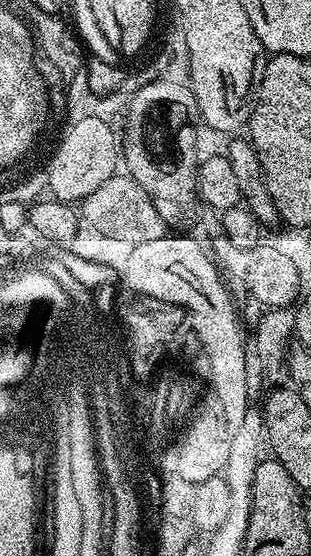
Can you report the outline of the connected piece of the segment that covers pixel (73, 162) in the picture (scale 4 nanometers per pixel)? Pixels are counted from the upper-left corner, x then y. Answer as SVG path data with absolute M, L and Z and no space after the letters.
M81 118L61 138L53 160L49 164L47 177L52 191L59 196L59 202L80 203L99 184L111 180L119 170L119 138L101 118Z

